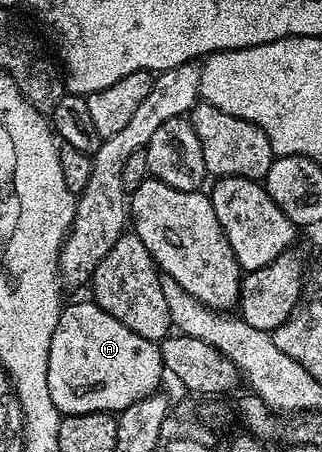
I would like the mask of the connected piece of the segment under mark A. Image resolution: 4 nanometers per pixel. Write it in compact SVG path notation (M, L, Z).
M92 299L63 306L48 359L48 391L63 416L122 412L157 392L162 375L162 357L155 342L129 331Z

